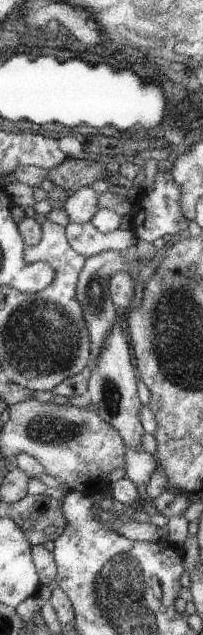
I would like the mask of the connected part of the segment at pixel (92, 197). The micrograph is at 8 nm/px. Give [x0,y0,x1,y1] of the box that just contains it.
[63,186,103,223]

